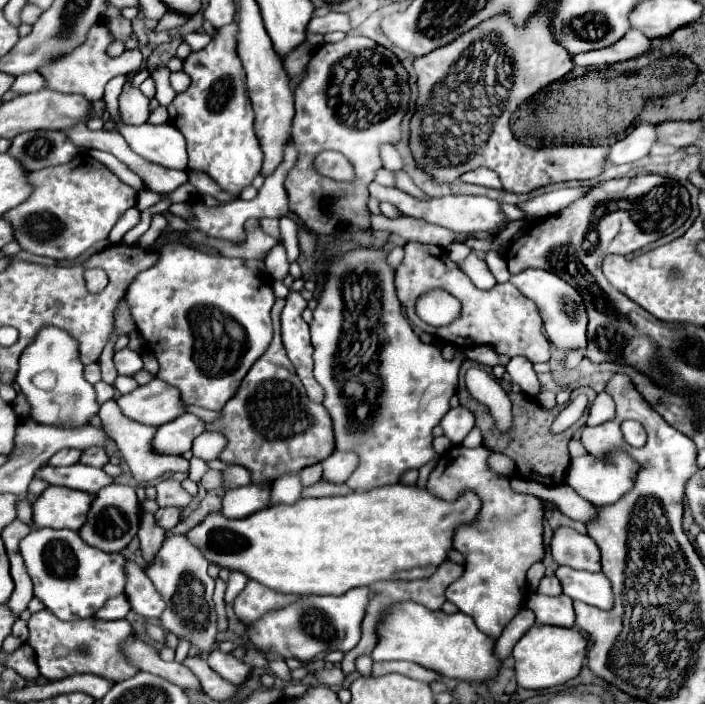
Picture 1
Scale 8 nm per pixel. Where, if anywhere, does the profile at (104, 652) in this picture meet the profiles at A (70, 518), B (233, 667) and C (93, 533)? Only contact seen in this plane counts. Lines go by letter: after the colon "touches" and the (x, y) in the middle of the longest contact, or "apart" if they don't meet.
A: apart
B: apart
C: apart

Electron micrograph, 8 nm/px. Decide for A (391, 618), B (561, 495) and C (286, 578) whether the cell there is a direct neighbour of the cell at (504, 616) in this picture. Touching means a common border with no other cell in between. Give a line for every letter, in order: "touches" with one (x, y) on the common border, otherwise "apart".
A: touches (476, 625)
B: touches (521, 492)
C: touches (454, 501)

